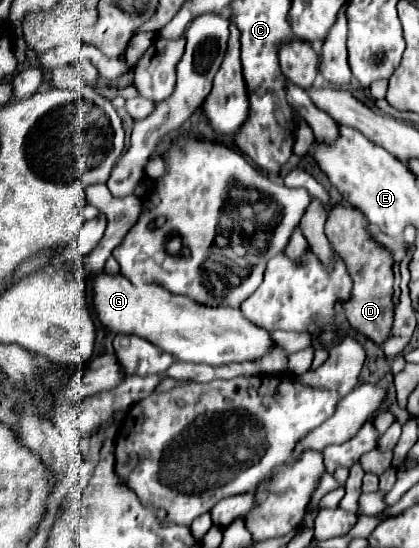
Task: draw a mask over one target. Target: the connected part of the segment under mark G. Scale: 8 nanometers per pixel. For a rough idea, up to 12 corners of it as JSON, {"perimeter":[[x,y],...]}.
{"perimeter":[[124,275],[94,279],[110,331],[188,363],[228,365],[278,347],[240,309],[206,307]]}

